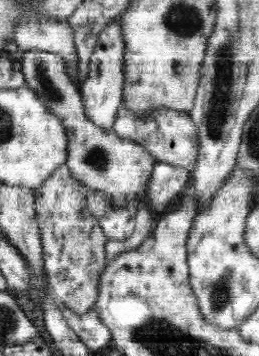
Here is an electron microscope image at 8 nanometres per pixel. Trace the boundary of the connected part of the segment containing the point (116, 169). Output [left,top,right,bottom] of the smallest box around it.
[21,50,158,206]

